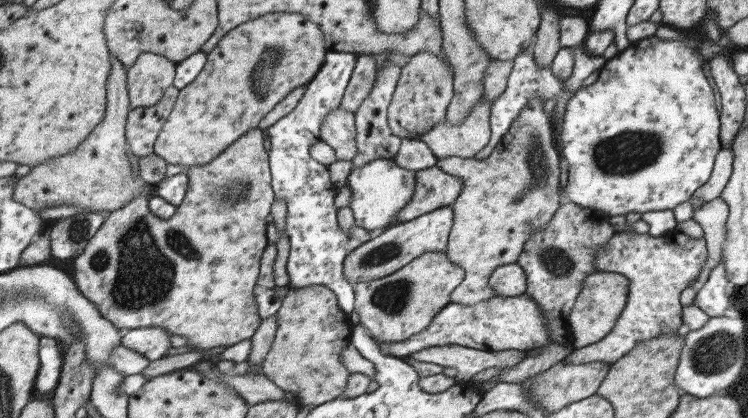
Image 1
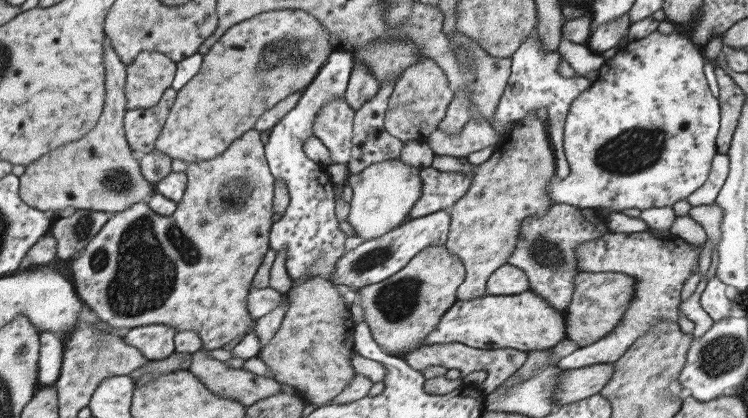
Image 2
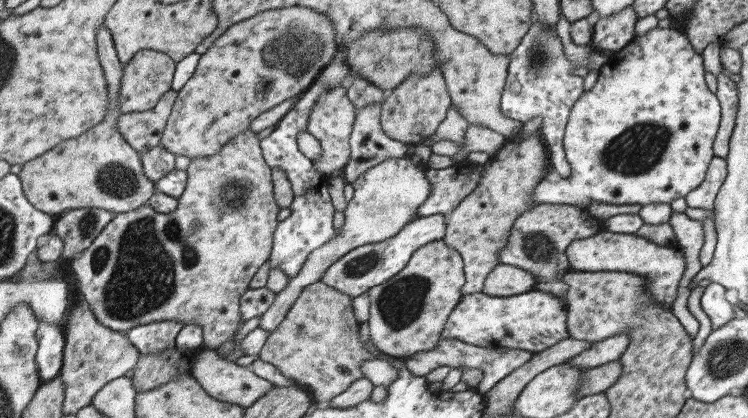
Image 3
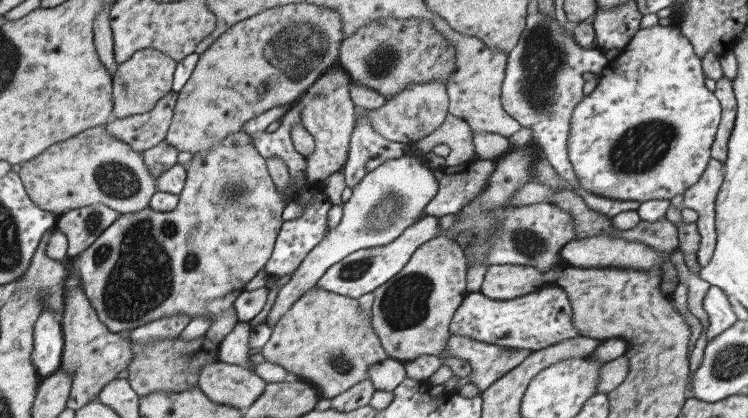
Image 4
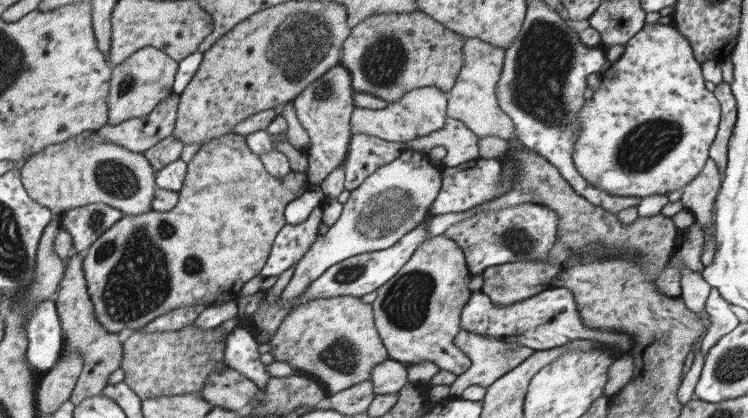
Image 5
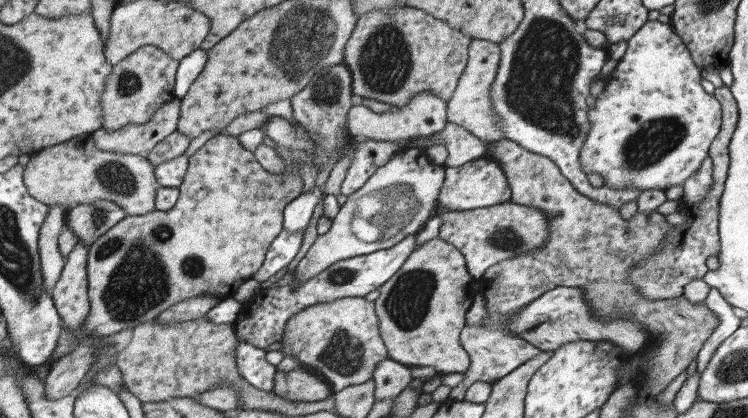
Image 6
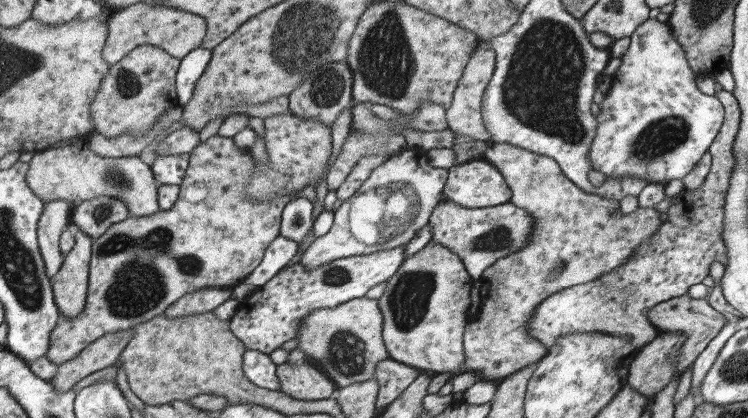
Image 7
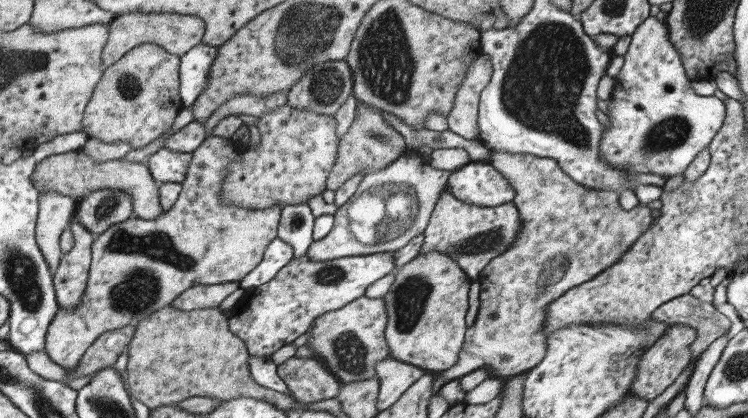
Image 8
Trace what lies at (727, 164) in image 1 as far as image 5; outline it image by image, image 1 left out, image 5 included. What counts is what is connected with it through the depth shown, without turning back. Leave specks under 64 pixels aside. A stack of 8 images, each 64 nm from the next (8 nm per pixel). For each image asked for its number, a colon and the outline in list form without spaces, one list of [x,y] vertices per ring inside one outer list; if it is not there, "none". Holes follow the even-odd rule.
2: [[[715,154],[705,184],[701,188],[697,188],[691,196],[685,198],[691,204],[691,208],[693,206],[707,206],[707,204],[715,202],[717,194],[721,192],[721,186],[725,184],[725,180],[729,176],[729,162],[731,160],[727,154]]]
3: [[[715,156],[715,158],[709,162],[709,168],[707,168],[707,172],[705,172],[705,180],[699,184],[699,188],[691,190],[691,192],[685,196],[687,208],[713,210],[715,198],[717,198],[717,194],[719,194],[721,184],[725,182],[725,178],[727,178],[727,162],[725,162],[725,158]]]
4: [[[709,160],[707,168],[703,170],[703,176],[683,192],[683,206],[699,212],[699,218],[695,222],[697,234],[701,236],[699,250],[697,250],[697,262],[703,266],[709,264],[713,258],[713,250],[717,244],[715,234],[715,198],[719,194],[719,188],[723,184],[723,162]]]
5: [[[707,158],[699,176],[695,176],[695,180],[691,180],[691,184],[687,184],[681,194],[683,208],[695,214],[695,224],[701,226],[701,230],[705,232],[705,248],[701,254],[703,266],[709,266],[715,256],[715,234],[709,234],[709,232],[711,232],[715,196],[719,194],[721,182],[723,182],[723,176],[719,174],[715,160]]]

